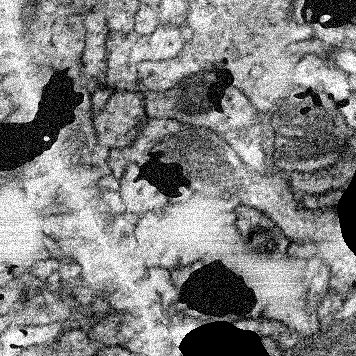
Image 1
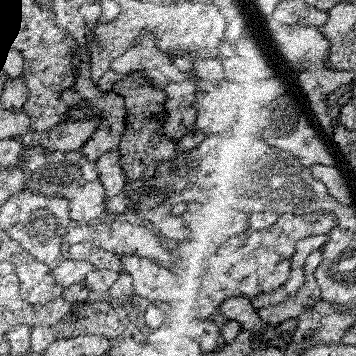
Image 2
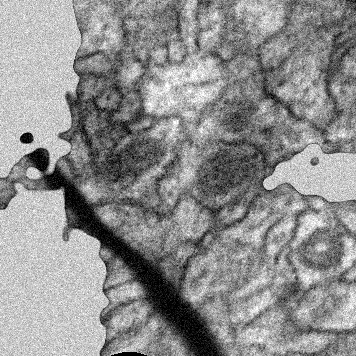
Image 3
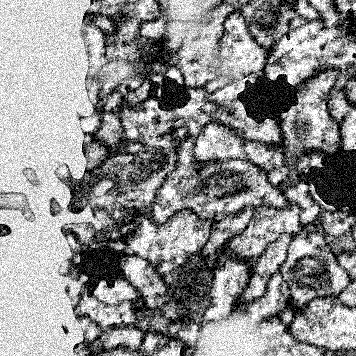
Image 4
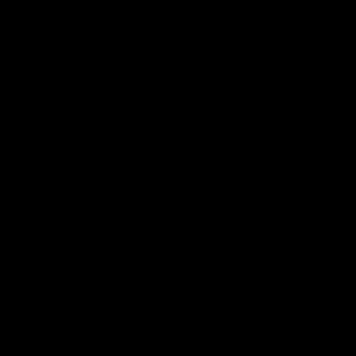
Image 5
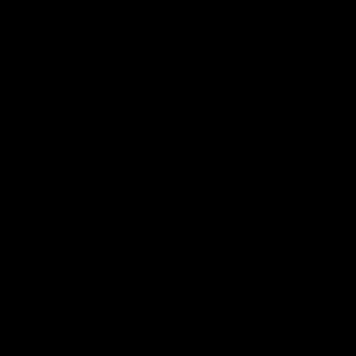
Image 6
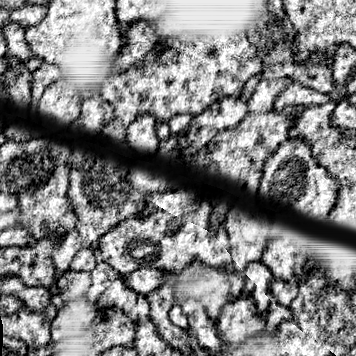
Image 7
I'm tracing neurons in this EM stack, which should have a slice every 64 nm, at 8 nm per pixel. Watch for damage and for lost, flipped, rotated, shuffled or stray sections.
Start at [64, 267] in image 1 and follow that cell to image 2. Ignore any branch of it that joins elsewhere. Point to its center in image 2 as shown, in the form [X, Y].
[123, 291]

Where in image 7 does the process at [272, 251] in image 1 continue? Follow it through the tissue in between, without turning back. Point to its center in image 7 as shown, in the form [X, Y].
[287, 258]

